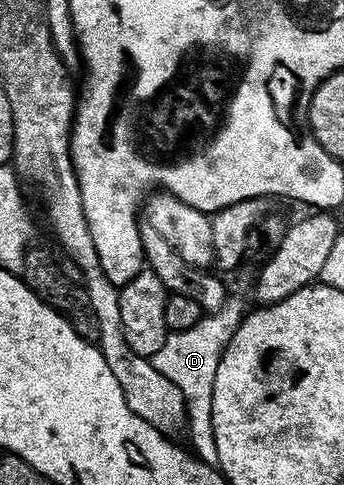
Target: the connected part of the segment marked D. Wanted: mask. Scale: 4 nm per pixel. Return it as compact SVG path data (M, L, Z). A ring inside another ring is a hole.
M228 299L223 308L204 316L203 321L195 327L180 333L171 333L165 347L157 351L154 363L157 371L165 375L177 387L181 387L181 395L185 395L187 419L189 422L189 438L195 444L194 456L206 465L218 466L217 435L213 431L213 395L217 383L217 367L221 367L223 352L229 347L233 335L238 331L245 316L245 308L239 301Z

